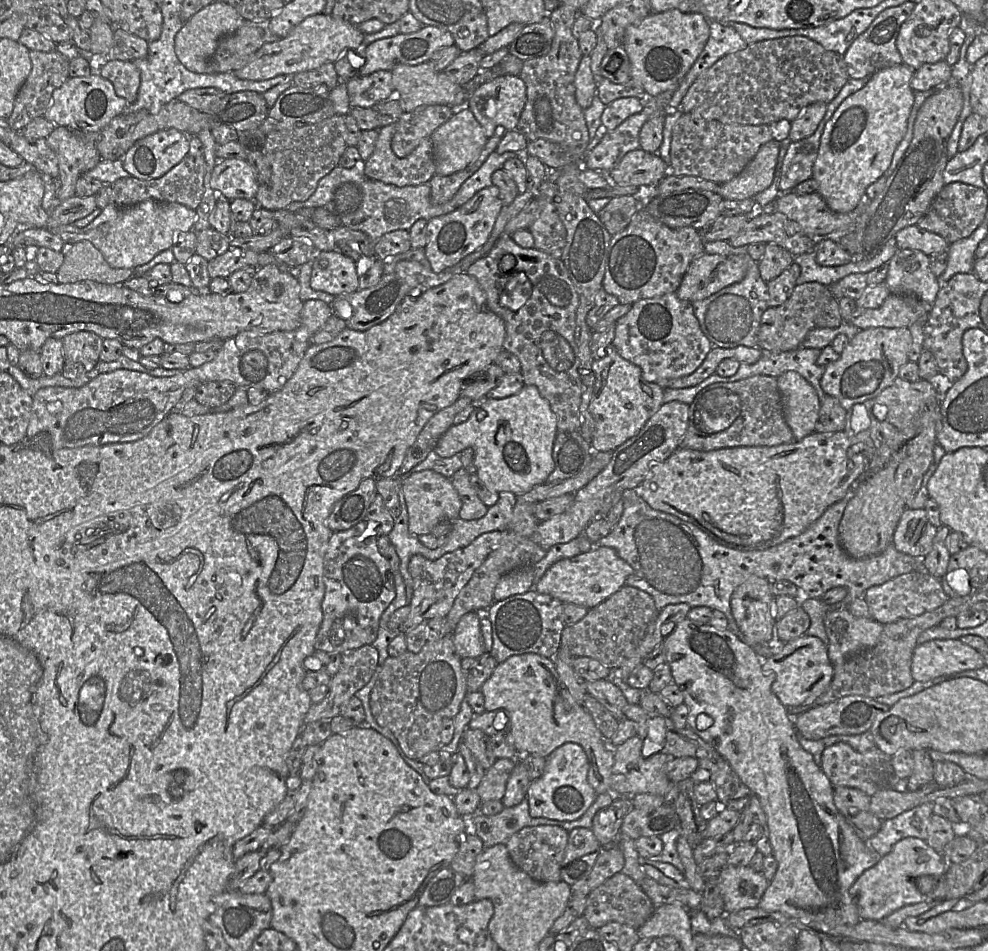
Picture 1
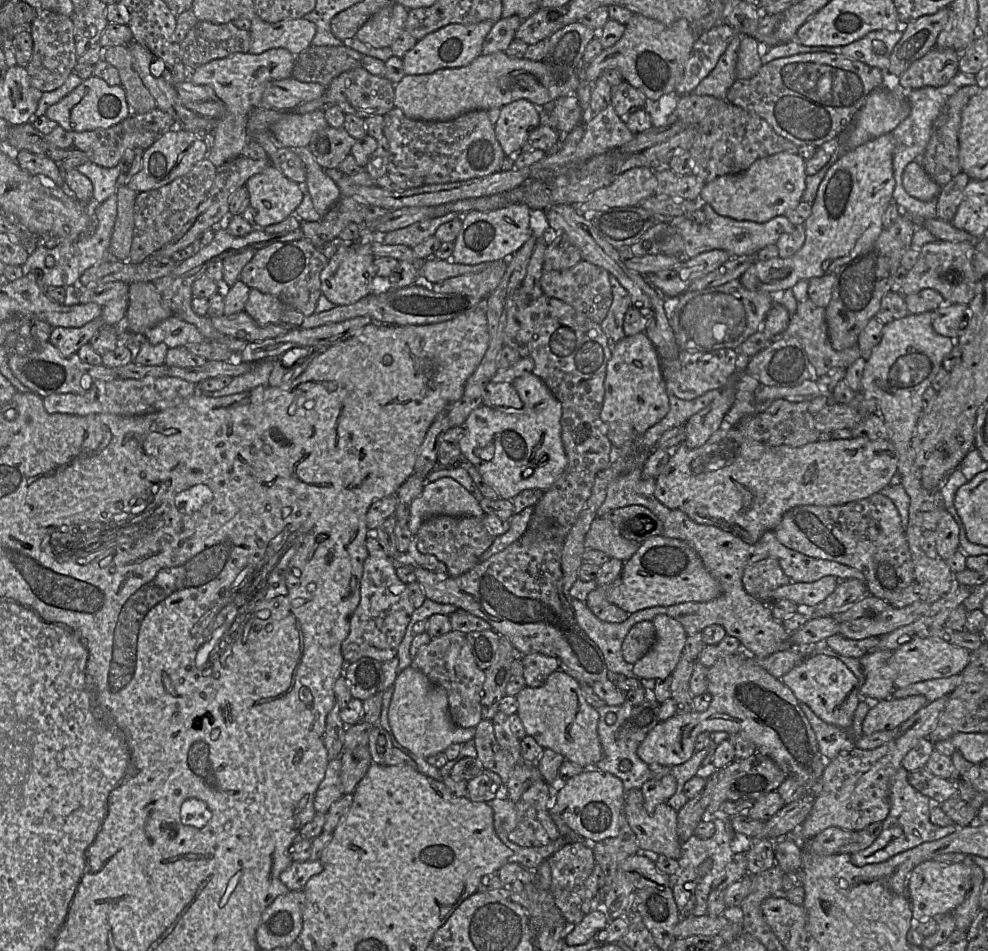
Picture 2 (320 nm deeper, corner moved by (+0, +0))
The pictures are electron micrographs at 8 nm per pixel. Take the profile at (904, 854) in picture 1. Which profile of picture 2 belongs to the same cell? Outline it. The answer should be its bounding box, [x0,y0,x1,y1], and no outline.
[908,859,970,923]

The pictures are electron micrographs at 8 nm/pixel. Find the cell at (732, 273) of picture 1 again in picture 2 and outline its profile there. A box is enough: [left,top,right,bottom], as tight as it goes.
[739,133,895,292]

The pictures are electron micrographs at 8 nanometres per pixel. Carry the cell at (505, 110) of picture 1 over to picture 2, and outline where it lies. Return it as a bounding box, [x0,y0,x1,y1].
[495,99,540,156]

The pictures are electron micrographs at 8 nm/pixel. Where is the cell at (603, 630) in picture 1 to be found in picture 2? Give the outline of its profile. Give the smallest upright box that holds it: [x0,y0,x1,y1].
[622,621,656,664]

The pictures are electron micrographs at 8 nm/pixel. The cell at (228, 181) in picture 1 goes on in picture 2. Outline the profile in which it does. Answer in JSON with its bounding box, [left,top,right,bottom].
[244,164,303,229]

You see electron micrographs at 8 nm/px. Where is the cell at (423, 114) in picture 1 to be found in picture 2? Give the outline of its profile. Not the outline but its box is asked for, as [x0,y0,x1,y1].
[384,107,506,185]

